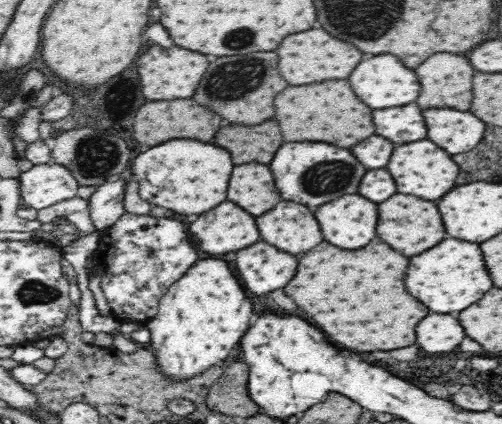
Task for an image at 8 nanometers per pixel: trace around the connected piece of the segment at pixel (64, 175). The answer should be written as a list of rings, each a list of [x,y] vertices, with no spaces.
[[[54,161],[34,164],[18,178],[25,205],[37,210],[76,197],[79,187],[70,169]]]

